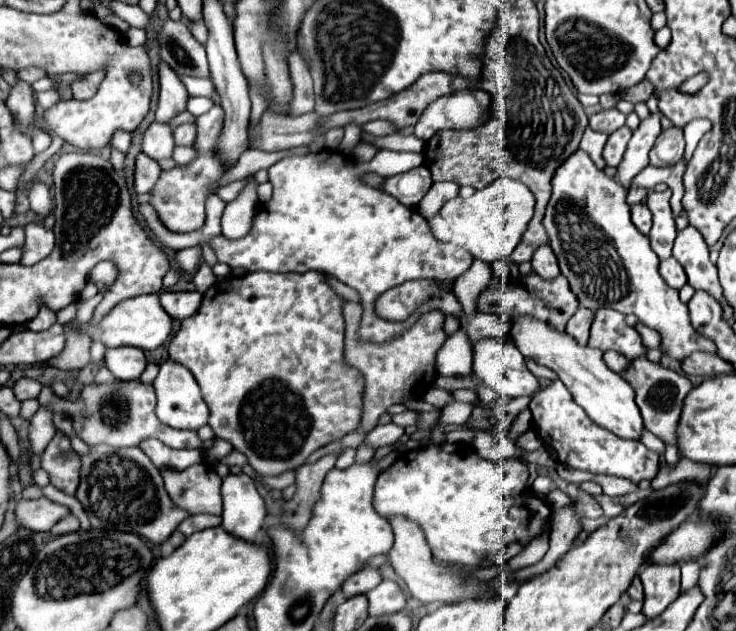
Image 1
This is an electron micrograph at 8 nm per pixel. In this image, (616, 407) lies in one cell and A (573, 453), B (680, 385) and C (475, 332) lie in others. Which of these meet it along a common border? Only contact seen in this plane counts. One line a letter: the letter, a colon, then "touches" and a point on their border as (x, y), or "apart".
A: touches (591, 418)
B: touches (634, 397)
C: touches (510, 330)

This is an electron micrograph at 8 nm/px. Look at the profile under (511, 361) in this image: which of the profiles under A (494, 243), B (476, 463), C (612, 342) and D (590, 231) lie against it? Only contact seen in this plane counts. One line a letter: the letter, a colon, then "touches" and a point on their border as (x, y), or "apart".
A: apart
B: apart
C: apart
D: apart

